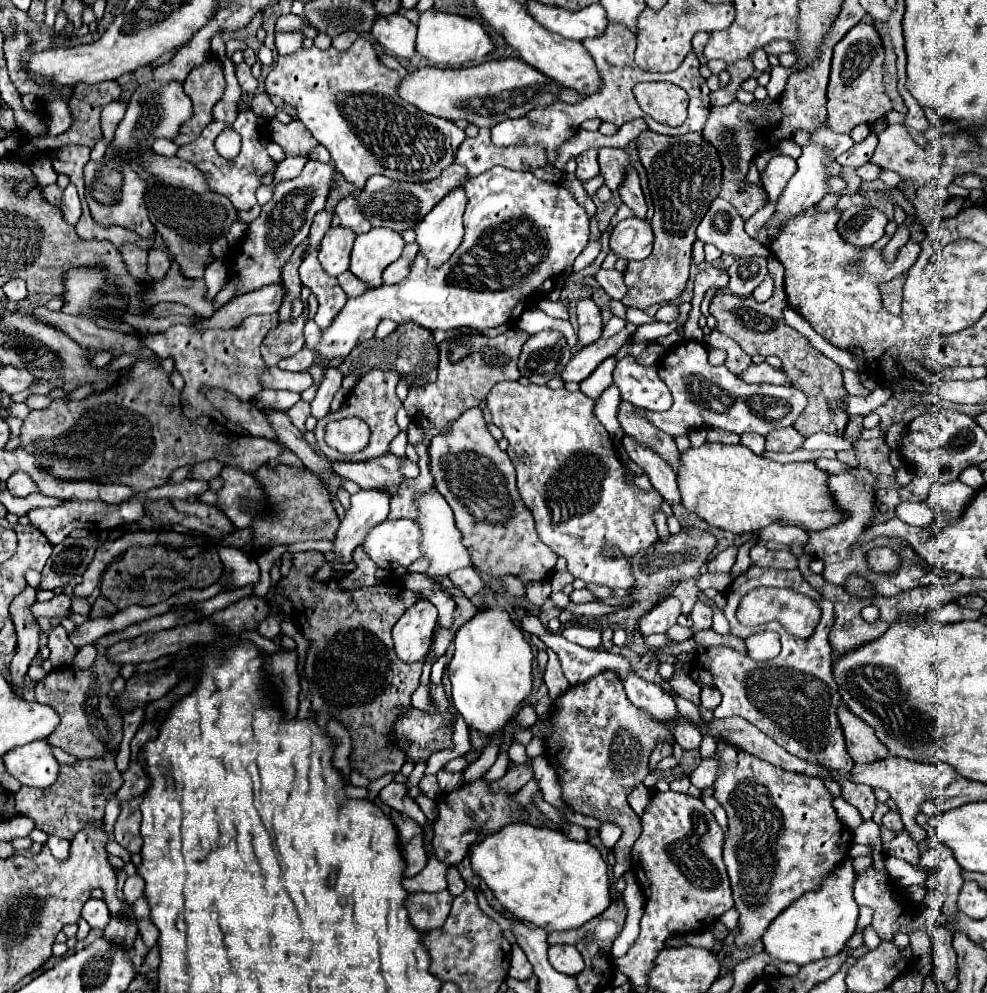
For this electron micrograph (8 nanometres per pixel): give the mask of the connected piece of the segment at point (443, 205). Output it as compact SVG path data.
M458 186L456 190L446 194L418 224L416 242L420 246L420 254L424 254L432 266L446 262L460 246L464 236L464 210L466 192L464 186Z

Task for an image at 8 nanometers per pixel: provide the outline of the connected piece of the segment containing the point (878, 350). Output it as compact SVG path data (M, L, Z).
M816 208L806 210L806 214L798 214L798 218L790 218L790 222L786 222L786 230L782 230L782 234L778 234L778 238L774 238L774 242L770 244L770 252L784 264L786 274L784 274L784 290L788 296L788 304L790 308L794 308L800 316L804 316L810 326L824 336L830 344L834 344L836 348L842 348L846 352L850 352L852 356L856 356L858 360L864 362L864 372L872 378L876 378L880 384L886 382L886 386L906 378L906 374L902 372L902 364L904 360L914 360L924 368L922 362L922 354L926 348L926 338L930 338L930 334L934 334L934 330L930 328L922 328L920 320L916 326L906 326L906 318L896 316L886 312L886 308L882 306L880 300L880 286L900 274L904 274L906 270L910 270L910 266L914 266L914 262L918 260L920 254L920 246L914 242L904 244L898 250L898 256L894 262L886 262L882 256L882 250L876 250L874 246L870 248L858 248L858 246L850 246L848 242L842 242L842 236L838 236L838 218L842 216L840 210L832 208L828 212L818 212Z

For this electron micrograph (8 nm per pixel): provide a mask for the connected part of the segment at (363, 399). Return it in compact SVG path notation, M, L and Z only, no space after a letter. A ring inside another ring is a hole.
M370 370L370 374L364 374L362 380L354 386L354 390L346 396L346 402L342 404L342 408L338 412L330 412L326 414L326 418L320 418L316 428L314 428L314 434L316 434L316 442L320 446L320 450L326 448L326 442L324 442L324 426L330 422L330 420L340 420L340 418L352 418L352 416L358 416L362 418L370 430L372 430L372 436L370 436L370 444L368 448L362 452L362 454L354 454L350 456L352 460L370 460L370 458L380 458L382 454L388 454L390 452L390 442L396 438L396 434L400 432L398 424L396 424L396 412L398 408L402 406L402 402L398 400L396 396L396 384L400 382L398 374L390 372L390 370Z

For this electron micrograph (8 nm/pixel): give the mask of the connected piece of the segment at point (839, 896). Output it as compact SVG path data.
M844 860L838 870L834 870L834 874L822 882L818 892L806 892L794 900L764 932L764 952L780 962L794 962L798 966L806 966L820 958L838 954L856 932L858 904L852 896L854 878L856 874L852 860Z

